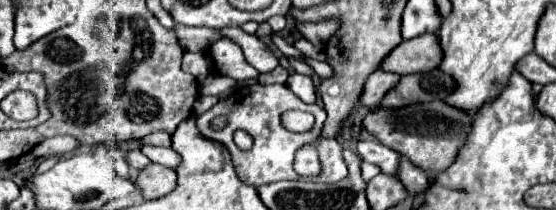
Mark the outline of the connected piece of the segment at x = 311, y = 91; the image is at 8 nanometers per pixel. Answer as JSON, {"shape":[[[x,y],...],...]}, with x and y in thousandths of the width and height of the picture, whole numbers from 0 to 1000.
{"shape":[[[523,352],[520,381],[516,381],[516,410],[523,410],[523,429],[531,448],[538,448],[538,467],[545,486],[559,486],[567,495],[570,486],[570,448],[567,448],[567,419],[563,419],[563,390],[556,362],[545,362],[545,352]]]}

